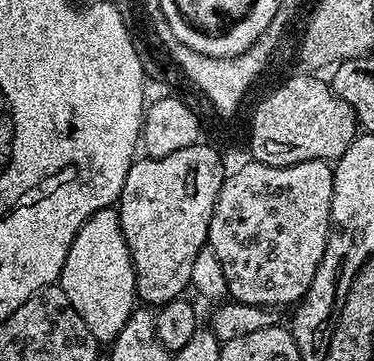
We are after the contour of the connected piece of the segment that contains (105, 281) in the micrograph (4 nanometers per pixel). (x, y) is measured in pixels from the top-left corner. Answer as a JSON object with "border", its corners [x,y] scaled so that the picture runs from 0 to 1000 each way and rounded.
{"border":[[[316,579],[249,587],[249,598],[217,620],[217,643],[206,643],[184,687],[184,709],[174,709],[152,789],[168,801],[174,820],[184,820],[184,842],[195,842],[206,875],[227,886],[227,909],[238,909],[262,947],[294,953],[307,945],[366,853],[361,745],[324,643]]]}

